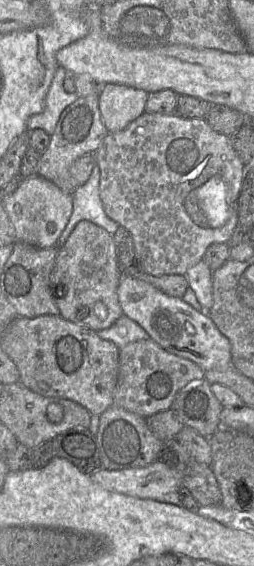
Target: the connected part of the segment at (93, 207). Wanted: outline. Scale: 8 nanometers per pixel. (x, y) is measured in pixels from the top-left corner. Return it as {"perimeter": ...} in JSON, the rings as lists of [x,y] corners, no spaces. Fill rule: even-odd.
{"perimeter":[[[96,163],[88,181],[84,185],[77,187],[72,194],[73,211],[67,226],[58,240],[58,247],[65,243],[77,223],[82,220],[93,222],[111,235],[119,228],[120,225],[110,219],[104,211],[100,199],[99,184],[100,168]]]}

